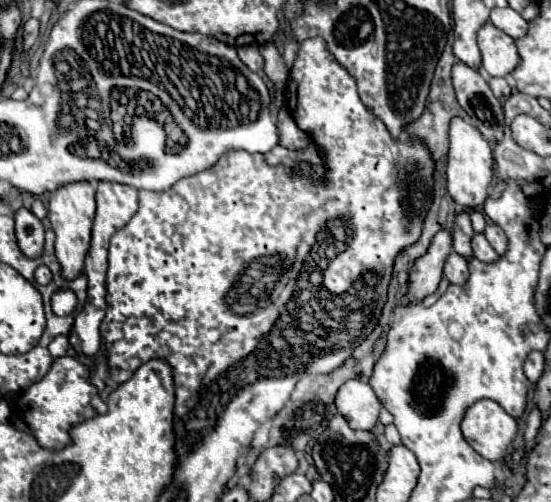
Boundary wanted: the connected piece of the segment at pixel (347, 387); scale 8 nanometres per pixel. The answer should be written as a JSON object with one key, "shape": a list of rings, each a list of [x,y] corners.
{"shape":[[[349,379],[339,387],[335,395],[335,407],[339,415],[347,419],[351,429],[373,429],[379,419],[381,401],[377,401],[369,383]]]}

